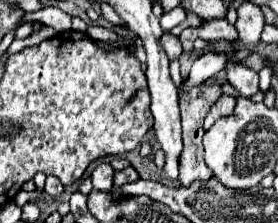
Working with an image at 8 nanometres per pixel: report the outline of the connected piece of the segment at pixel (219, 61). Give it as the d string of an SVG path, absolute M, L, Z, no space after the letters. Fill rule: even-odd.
M205 53L205 55L201 55L195 63L193 63L193 67L191 67L191 73L189 73L189 77L185 79L185 83L183 83L183 91L187 93L187 91L191 91L193 87L197 87L197 85L201 85L203 81L207 81L207 77L213 77L215 73L219 73L227 62L229 58L225 55L218 55L217 53Z

